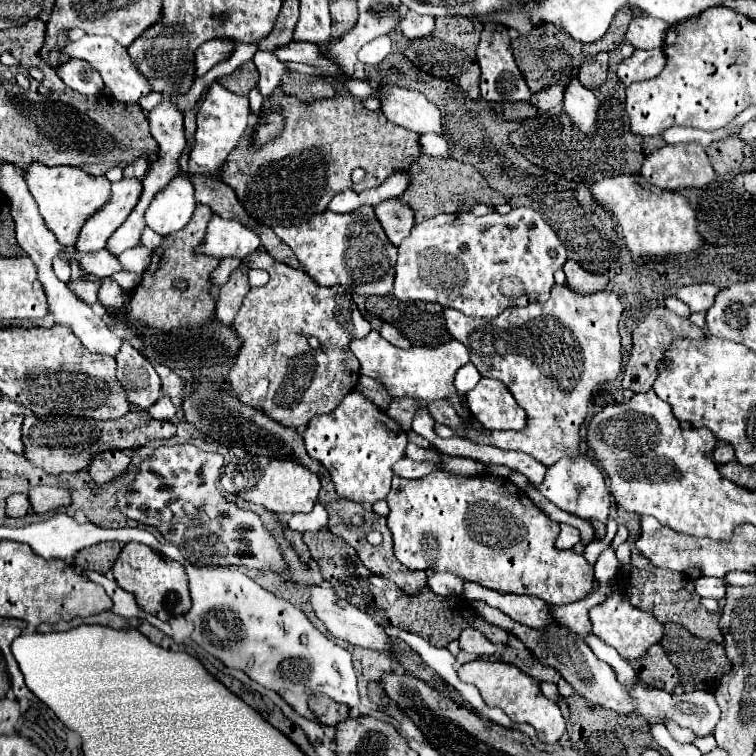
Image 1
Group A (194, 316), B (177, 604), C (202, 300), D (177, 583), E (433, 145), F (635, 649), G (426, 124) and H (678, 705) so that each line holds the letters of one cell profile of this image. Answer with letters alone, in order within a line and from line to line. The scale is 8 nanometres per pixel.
A C
B D
E
F
G
H

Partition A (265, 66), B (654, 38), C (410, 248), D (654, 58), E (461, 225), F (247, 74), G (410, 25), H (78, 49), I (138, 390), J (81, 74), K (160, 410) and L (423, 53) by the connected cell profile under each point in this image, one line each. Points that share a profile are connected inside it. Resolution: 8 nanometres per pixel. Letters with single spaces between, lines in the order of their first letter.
A
B
C E
D
F
G
H
I
J
K
L

